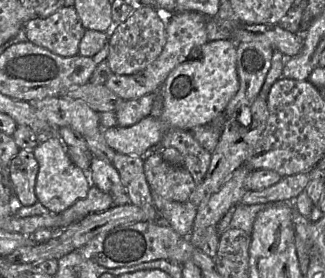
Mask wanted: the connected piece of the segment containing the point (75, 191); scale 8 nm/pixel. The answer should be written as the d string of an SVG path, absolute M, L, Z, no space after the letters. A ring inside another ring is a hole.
M45 136L34 148L33 153L39 165L35 186L37 200L50 213L59 214L71 207L79 199L87 196L92 185L88 178L88 171L83 171L70 160L67 148L60 136Z

